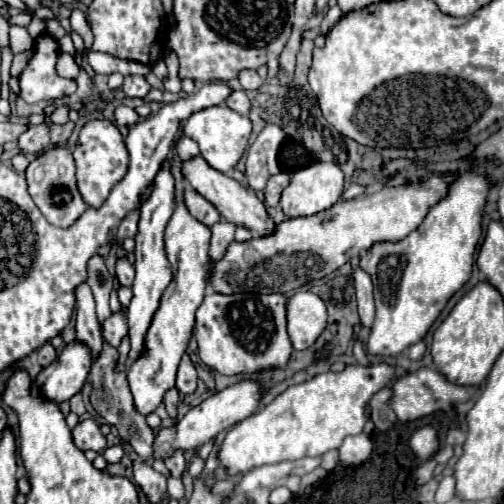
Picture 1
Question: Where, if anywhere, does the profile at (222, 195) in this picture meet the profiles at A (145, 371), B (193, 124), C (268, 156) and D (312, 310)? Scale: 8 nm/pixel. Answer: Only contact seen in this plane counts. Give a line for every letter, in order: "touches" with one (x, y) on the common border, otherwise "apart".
A: touches (182, 173)
B: touches (213, 167)
C: touches (252, 189)
D: apart

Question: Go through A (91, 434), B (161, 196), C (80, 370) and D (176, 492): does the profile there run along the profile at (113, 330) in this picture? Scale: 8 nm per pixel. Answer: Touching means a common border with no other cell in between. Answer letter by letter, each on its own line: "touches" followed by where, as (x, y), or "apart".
A: apart
B: touches (126, 322)
C: apart
D: touches (110, 345)

